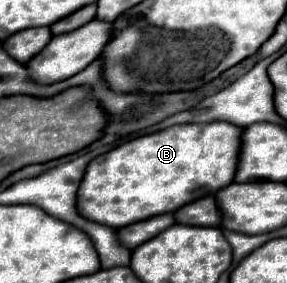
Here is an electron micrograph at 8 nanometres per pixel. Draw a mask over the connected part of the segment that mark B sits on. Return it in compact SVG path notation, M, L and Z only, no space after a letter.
M216 121L212 125L174 125L172 129L124 141L88 163L76 195L78 213L88 221L112 229L120 229L124 225L132 225L136 221L144 221L156 215L174 213L186 203L192 203L206 195L214 195L224 185L230 185L236 173L238 149L240 129L236 129L236 125L224 125L222 121Z

